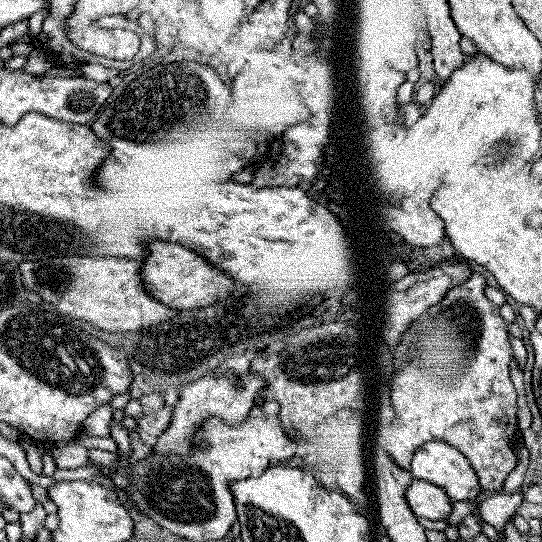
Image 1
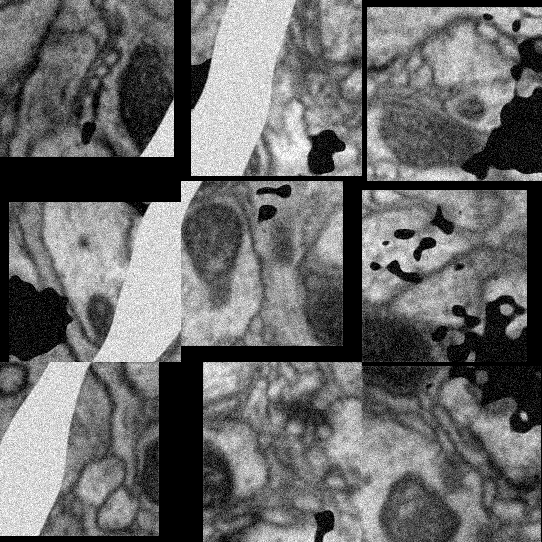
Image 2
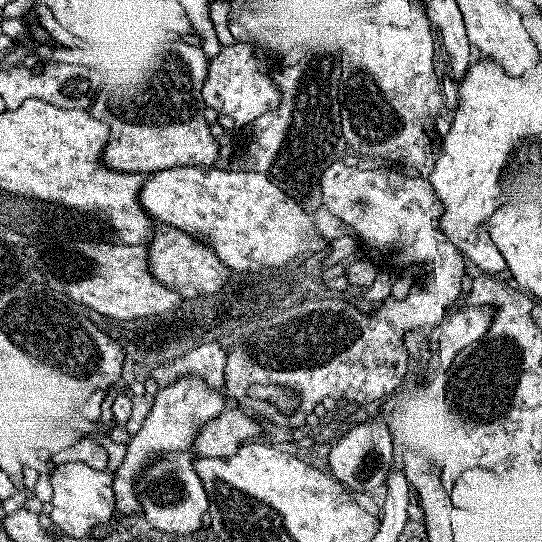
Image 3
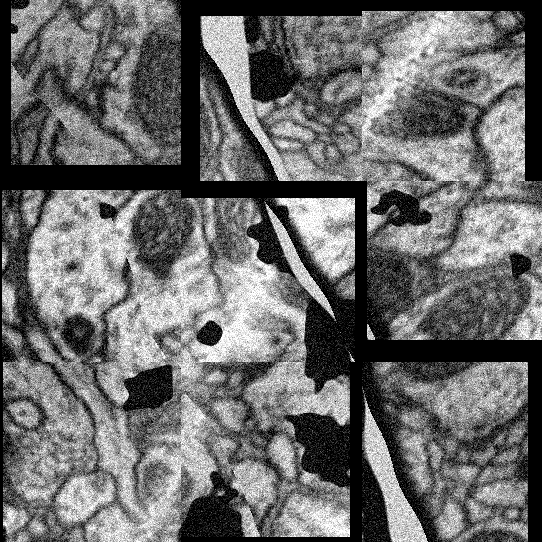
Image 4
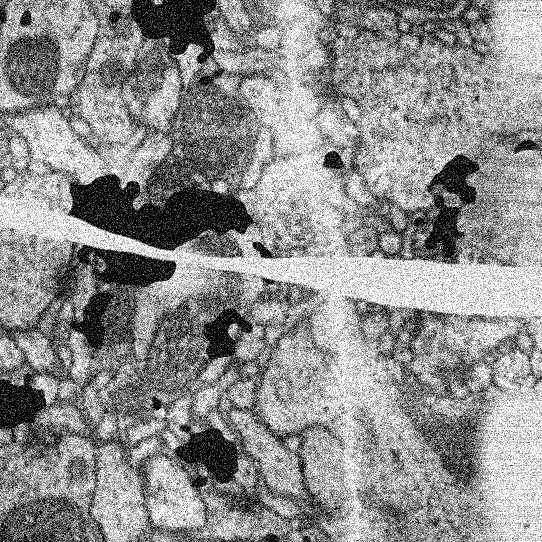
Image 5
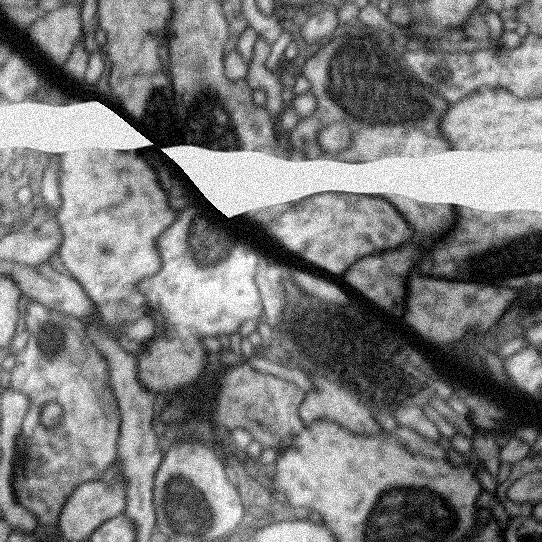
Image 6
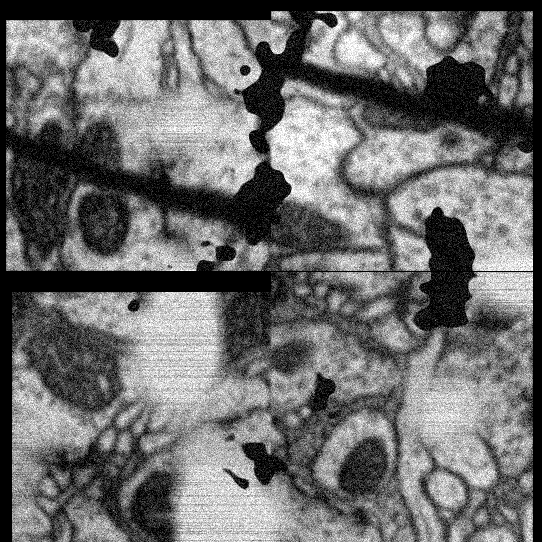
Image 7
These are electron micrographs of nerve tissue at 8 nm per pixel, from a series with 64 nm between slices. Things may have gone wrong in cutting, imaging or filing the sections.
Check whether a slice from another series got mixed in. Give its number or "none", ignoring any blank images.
5

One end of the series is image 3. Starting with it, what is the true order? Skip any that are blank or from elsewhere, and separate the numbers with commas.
3, 1, 7, 6, 4, 2

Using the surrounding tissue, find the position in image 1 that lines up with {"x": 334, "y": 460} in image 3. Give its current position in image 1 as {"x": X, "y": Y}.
{"x": 348, "y": 477}

